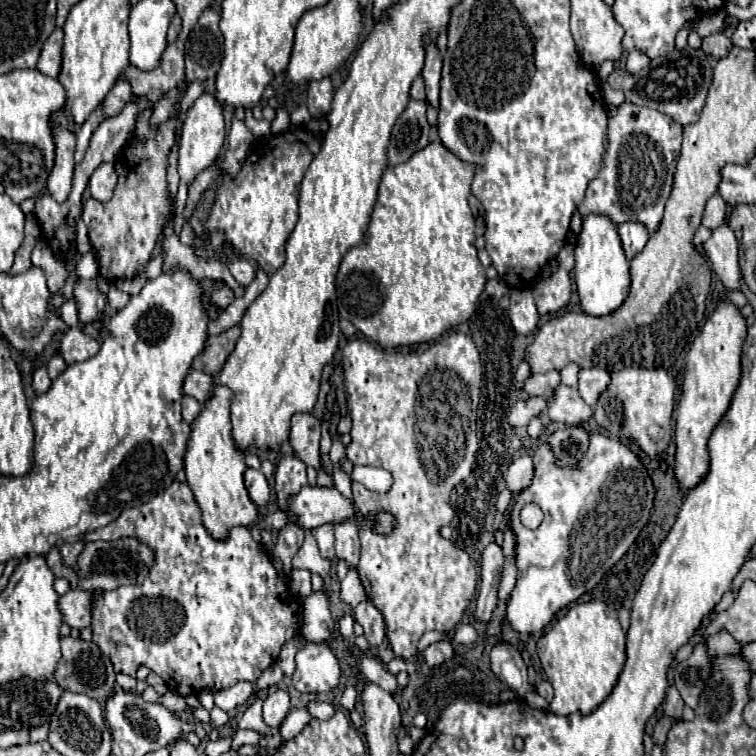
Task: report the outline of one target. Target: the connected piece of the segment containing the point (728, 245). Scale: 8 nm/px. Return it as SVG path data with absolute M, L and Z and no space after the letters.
M727 222L713 230L713 236L703 244L715 274L721 278L727 290L739 290L739 262L737 262L737 238Z

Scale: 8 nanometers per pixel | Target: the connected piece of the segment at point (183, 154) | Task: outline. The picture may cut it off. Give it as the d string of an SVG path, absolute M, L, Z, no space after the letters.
M203 94L195 100L195 104L189 108L187 118L183 120L183 128L179 134L179 144L177 144L177 168L179 168L179 190L175 196L175 214L181 214L185 208L185 200L187 200L187 188L191 184L191 180L201 174L203 170L207 170L217 154L221 152L225 142L225 122L223 122L223 108L217 104L213 94Z

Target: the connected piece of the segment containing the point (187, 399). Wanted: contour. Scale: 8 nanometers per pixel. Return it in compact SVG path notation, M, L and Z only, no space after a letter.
M183 396L183 420L187 422L187 424L191 424L191 422L195 422L195 418L199 416L199 412L201 412L201 404L195 400L195 398L191 398L191 396Z

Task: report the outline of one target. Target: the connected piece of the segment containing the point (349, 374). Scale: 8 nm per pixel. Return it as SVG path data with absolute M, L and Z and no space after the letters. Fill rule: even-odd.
M451 332L447 336L443 336L439 342L431 344L425 352L421 354L399 354L399 352L387 352L379 346L375 346L367 340L349 340L347 346L343 348L343 376L345 376L345 390L347 390L347 407L351 410L351 418L353 418L353 428L350 430L351 444L347 446L347 458L353 464L363 464L363 466L379 466L387 472L391 472L393 476L393 486L389 492L385 494L377 494L367 490L363 484L353 482L353 500L355 500L355 508L359 508L359 538L361 538L361 560L357 566L361 584L367 592L367 598L381 610L385 624L387 624L387 640L395 652L395 656L403 656L405 660L413 658L417 652L417 642L419 638L427 632L427 630L437 630L437 632L451 632L455 628L455 624L461 620L469 600L475 594L475 584L477 584L477 568L475 564L469 560L469 554L455 548L449 540L439 536L439 528L449 524L453 520L453 510L449 506L449 494L451 488L459 482L463 482L471 470L473 470L473 462L475 462L475 454L479 450L477 446L477 404L479 404L479 392L481 392L481 380L483 380L483 366L481 366L481 358L479 358L479 350L473 342L473 338L469 334L463 332ZM375 510L387 510L397 518L397 526L395 532L391 532L391 536L375 536L375 532L371 532L367 528L367 524L371 524L371 518L375 514Z

